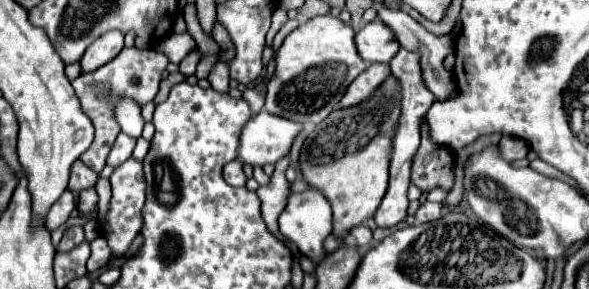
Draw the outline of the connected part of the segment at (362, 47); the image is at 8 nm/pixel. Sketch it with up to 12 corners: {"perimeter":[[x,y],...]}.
{"perimeter":[[374,20],[356,34],[366,64],[390,62],[400,50],[392,30]]}

